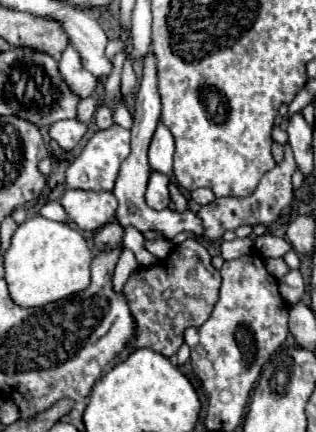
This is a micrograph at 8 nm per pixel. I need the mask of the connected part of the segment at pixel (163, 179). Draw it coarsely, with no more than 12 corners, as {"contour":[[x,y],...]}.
{"contour":[[160,172],[150,174],[146,204],[154,210],[170,204],[170,178]]}

